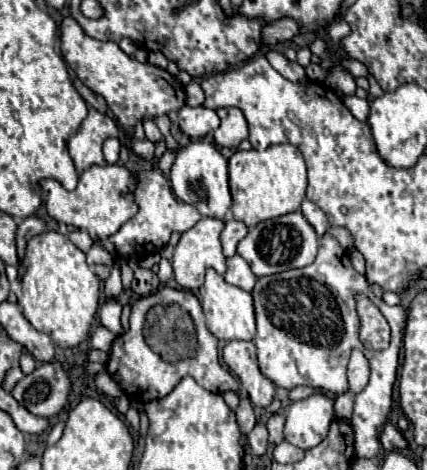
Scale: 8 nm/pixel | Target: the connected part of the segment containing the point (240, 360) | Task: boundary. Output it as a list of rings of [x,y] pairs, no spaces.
[[[229,341],[223,349],[223,361],[239,377],[255,407],[267,407],[273,401],[275,385],[259,371],[253,341]]]

